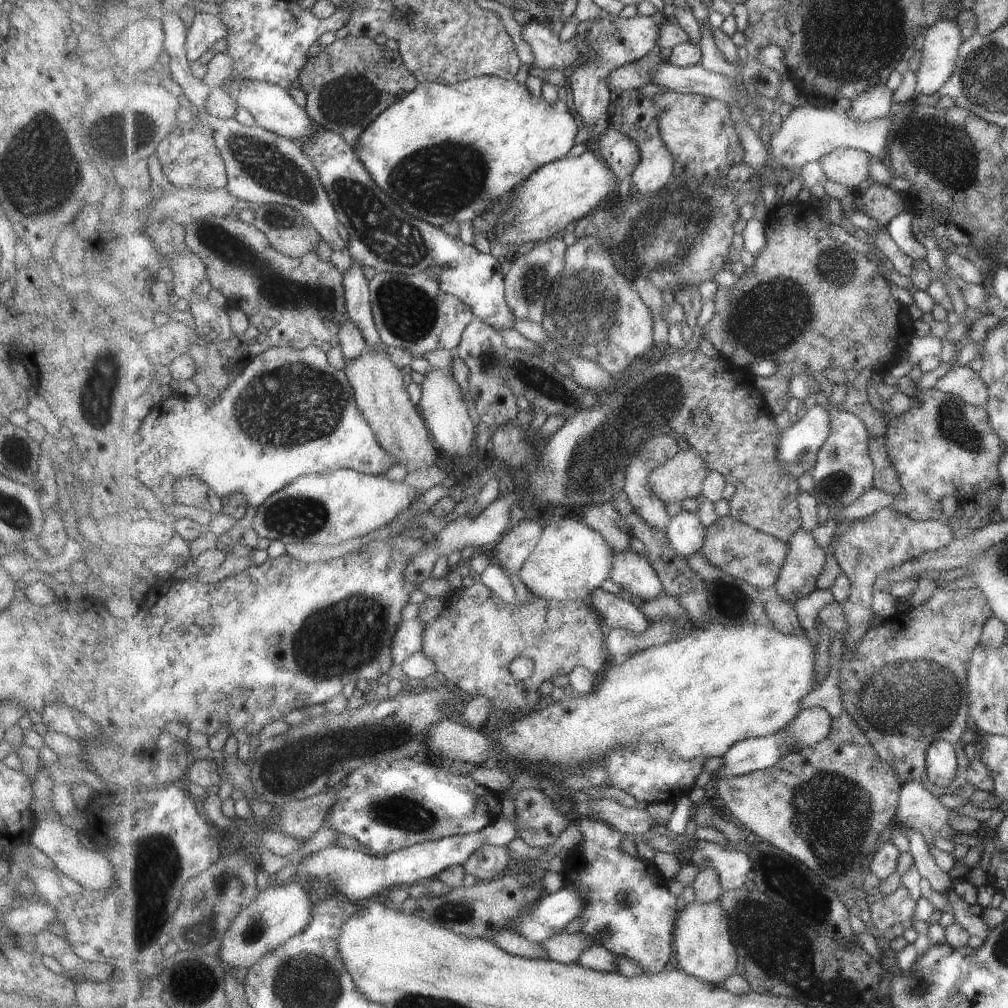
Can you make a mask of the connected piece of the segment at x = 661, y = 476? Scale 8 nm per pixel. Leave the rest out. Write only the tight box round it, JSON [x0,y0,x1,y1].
[649,446,711,504]

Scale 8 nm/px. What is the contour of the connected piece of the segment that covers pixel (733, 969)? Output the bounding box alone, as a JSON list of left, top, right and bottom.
[675,900,739,985]

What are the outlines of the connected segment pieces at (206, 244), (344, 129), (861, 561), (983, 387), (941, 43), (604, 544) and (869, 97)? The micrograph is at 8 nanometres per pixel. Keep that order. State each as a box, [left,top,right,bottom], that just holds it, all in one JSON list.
[[178,217,351,352],[299,34,420,148],[834,506,956,650],[935,363,991,407],[916,18,965,95],[520,515,616,602],[846,84,895,122]]

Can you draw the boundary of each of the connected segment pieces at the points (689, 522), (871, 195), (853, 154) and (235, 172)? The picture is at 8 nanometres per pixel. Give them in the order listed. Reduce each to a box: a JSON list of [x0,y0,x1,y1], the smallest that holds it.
[[667,511,708,559],[856,184,906,227],[819,147,870,186],[198,110,349,251]]

